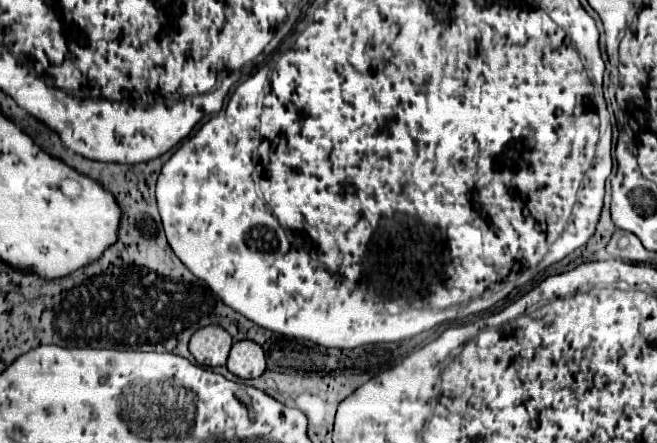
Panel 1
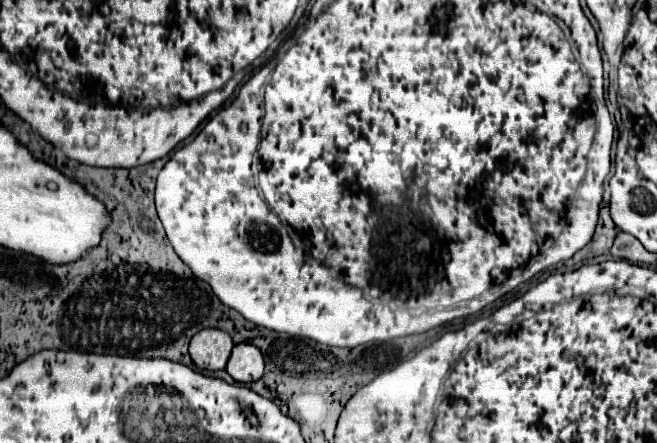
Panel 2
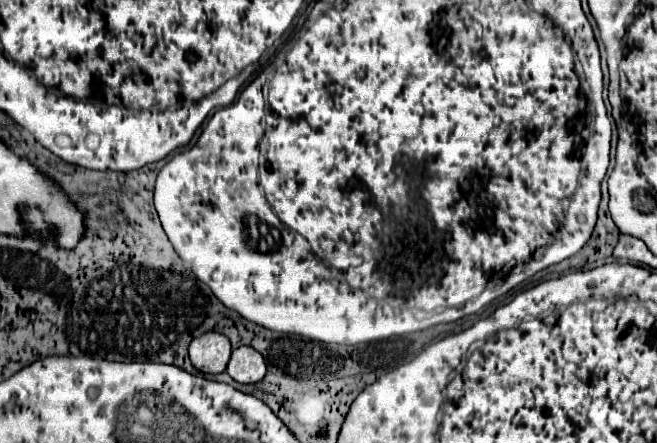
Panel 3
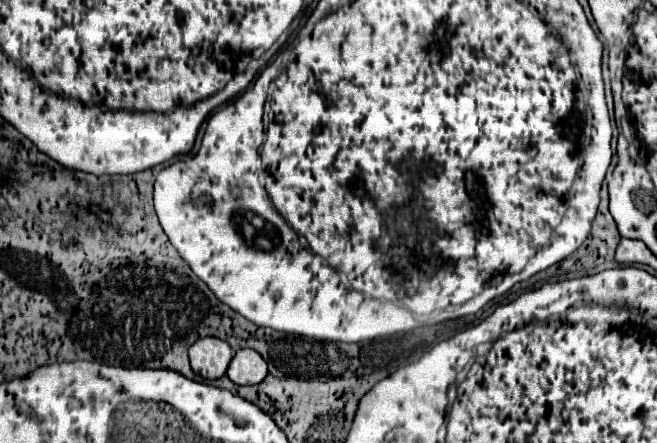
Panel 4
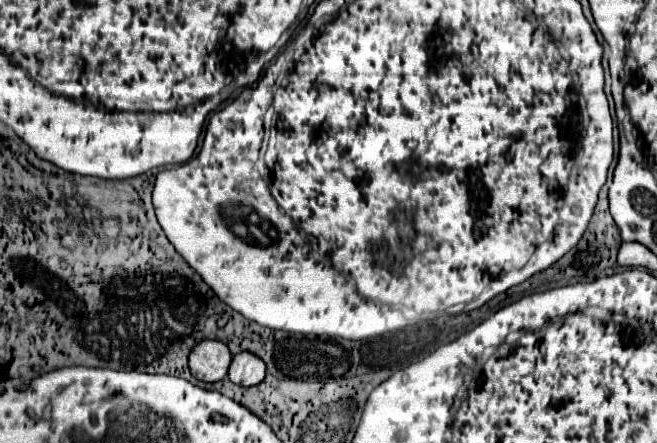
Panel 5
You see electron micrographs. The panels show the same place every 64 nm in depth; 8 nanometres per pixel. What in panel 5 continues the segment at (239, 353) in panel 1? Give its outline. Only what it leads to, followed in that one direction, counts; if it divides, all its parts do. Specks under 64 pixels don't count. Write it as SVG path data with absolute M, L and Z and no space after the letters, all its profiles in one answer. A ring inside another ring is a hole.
M240 352L232 358L228 380L238 384L238 386L256 386L264 380L264 362L250 354L250 352Z

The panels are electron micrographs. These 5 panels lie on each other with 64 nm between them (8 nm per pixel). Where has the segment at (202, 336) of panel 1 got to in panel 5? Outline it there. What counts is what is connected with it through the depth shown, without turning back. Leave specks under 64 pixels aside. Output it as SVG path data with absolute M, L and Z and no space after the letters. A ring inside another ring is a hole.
M204 340L196 344L196 348L192 348L188 368L196 380L218 382L228 374L230 360L232 354L222 342Z

